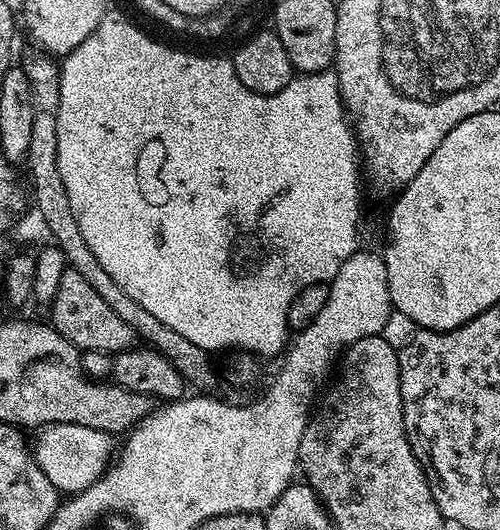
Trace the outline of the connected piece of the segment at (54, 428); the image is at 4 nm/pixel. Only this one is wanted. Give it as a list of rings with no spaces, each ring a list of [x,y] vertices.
[[[73,423],[42,426],[34,437],[35,461],[41,467],[41,471],[49,475],[49,483],[53,483],[53,487],[63,495],[85,491],[94,481],[102,477],[112,464],[113,454],[117,449],[117,445],[111,442],[114,441],[112,434],[106,433],[103,429],[81,427]]]

